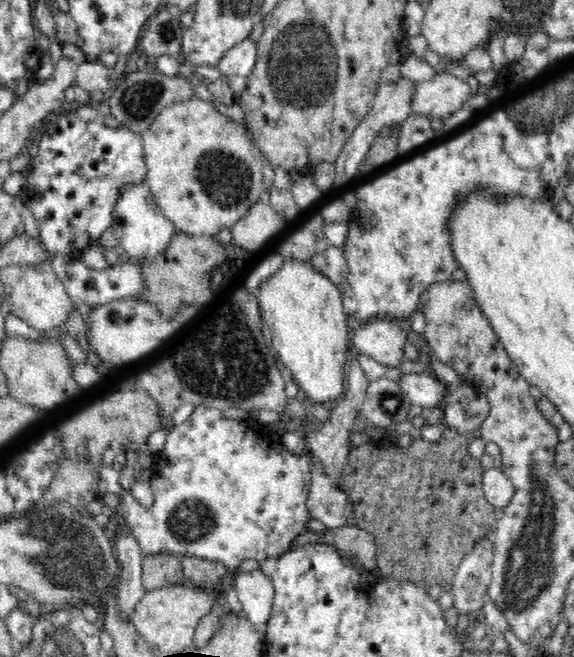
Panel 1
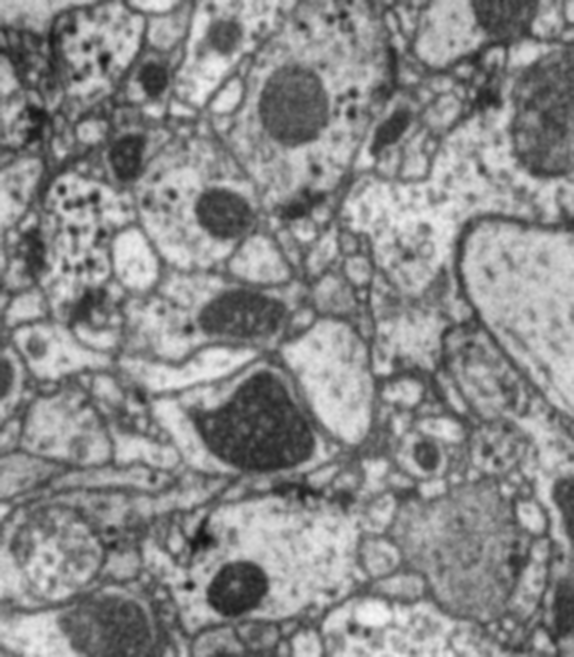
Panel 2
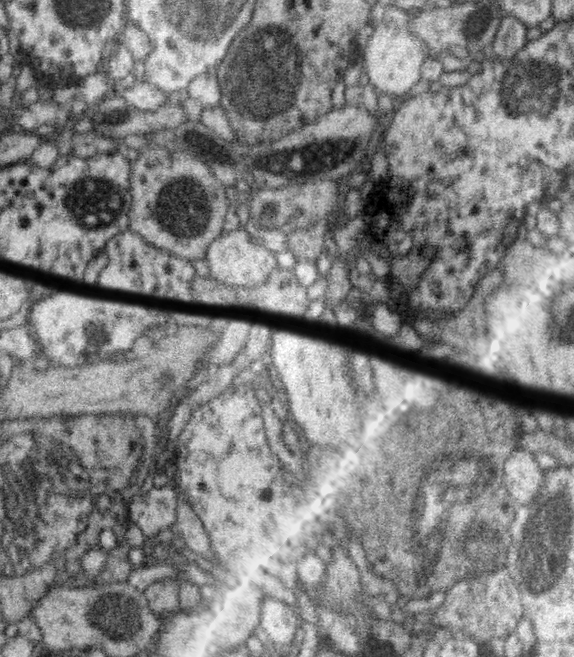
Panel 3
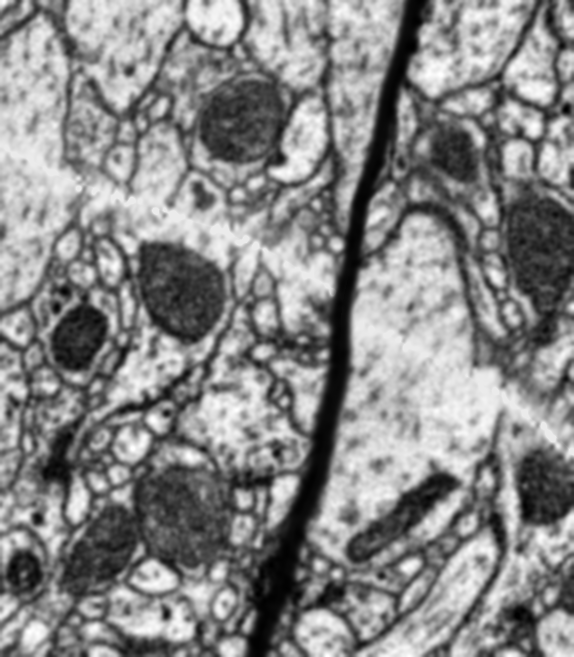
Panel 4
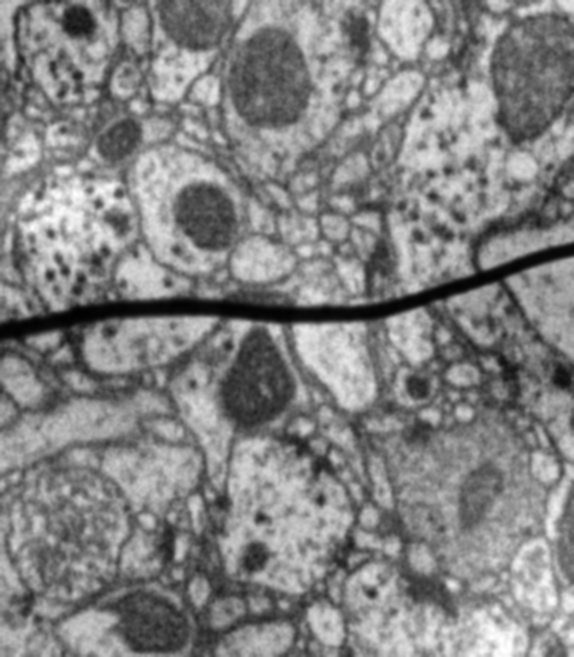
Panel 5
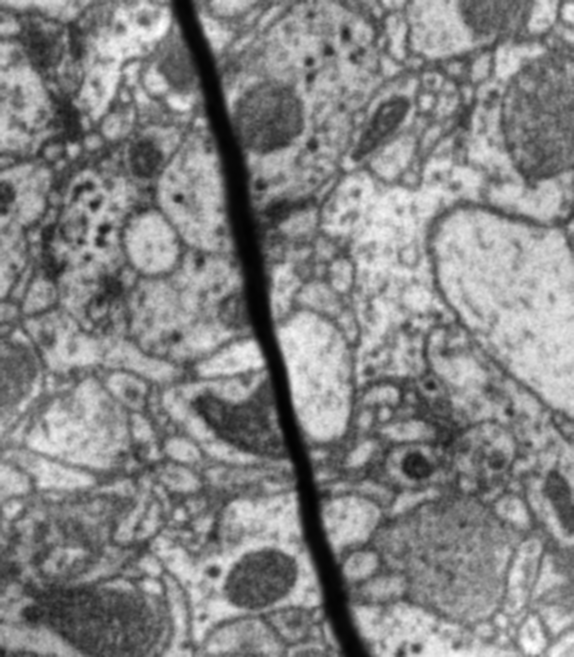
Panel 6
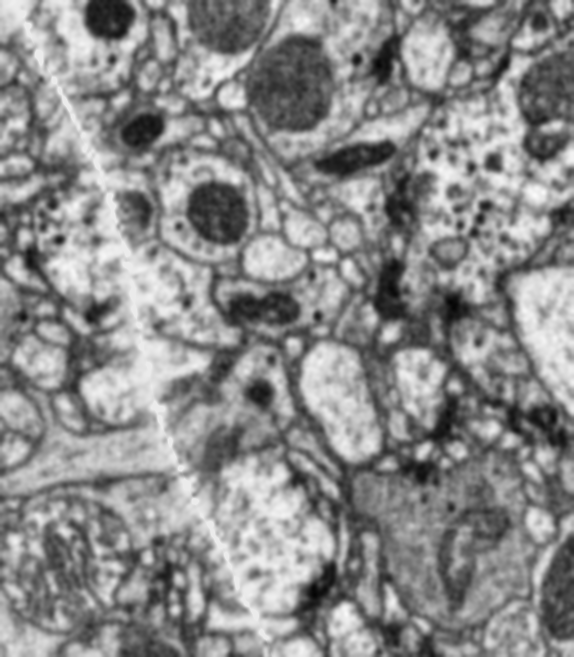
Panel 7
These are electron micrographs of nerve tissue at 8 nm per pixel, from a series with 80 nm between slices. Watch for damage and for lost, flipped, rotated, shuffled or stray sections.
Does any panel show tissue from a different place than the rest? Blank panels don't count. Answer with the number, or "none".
4

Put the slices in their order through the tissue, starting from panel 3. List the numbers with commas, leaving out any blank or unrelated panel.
3, 7, 5, 1, 2, 6

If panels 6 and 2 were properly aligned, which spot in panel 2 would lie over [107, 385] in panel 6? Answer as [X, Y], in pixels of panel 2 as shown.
[93, 389]

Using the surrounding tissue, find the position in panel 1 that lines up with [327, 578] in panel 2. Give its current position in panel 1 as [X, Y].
[281, 520]

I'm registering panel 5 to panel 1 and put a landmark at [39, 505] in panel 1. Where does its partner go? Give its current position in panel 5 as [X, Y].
[107, 577]

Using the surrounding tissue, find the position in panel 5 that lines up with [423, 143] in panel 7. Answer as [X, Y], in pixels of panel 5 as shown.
[405, 125]

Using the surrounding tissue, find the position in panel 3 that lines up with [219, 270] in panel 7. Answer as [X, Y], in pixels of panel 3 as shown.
[181, 264]

